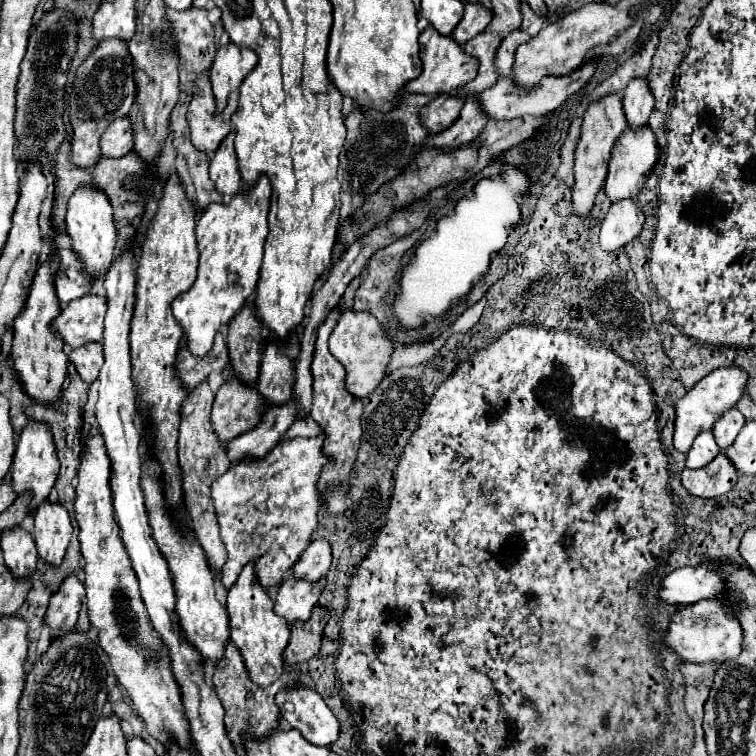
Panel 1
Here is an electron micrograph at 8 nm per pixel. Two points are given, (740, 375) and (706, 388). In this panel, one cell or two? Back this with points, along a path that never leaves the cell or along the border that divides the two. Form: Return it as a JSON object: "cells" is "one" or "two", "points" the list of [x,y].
{"cells":"one","points":[[719,391]]}

